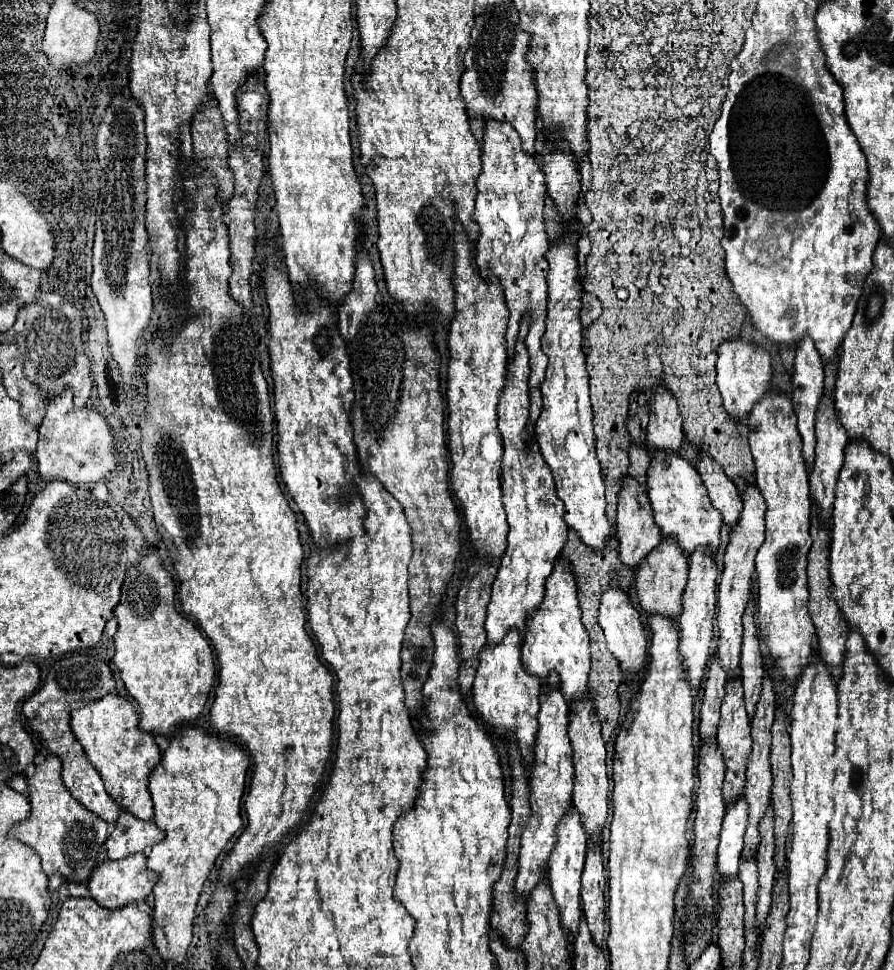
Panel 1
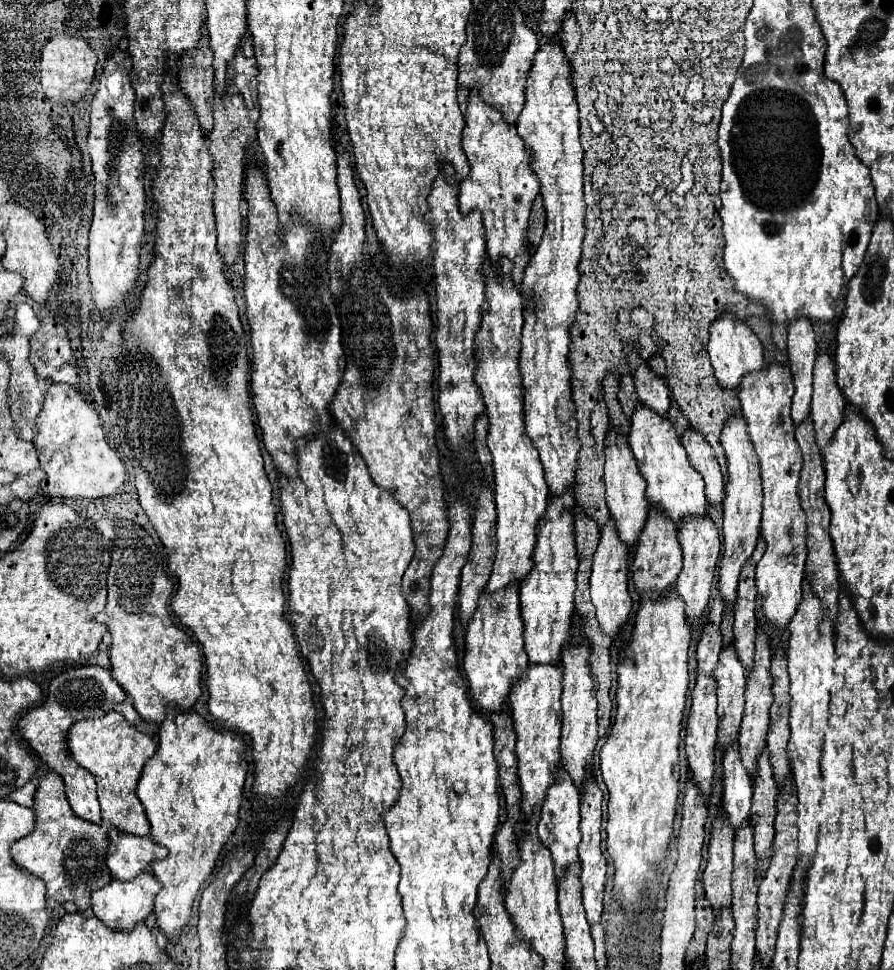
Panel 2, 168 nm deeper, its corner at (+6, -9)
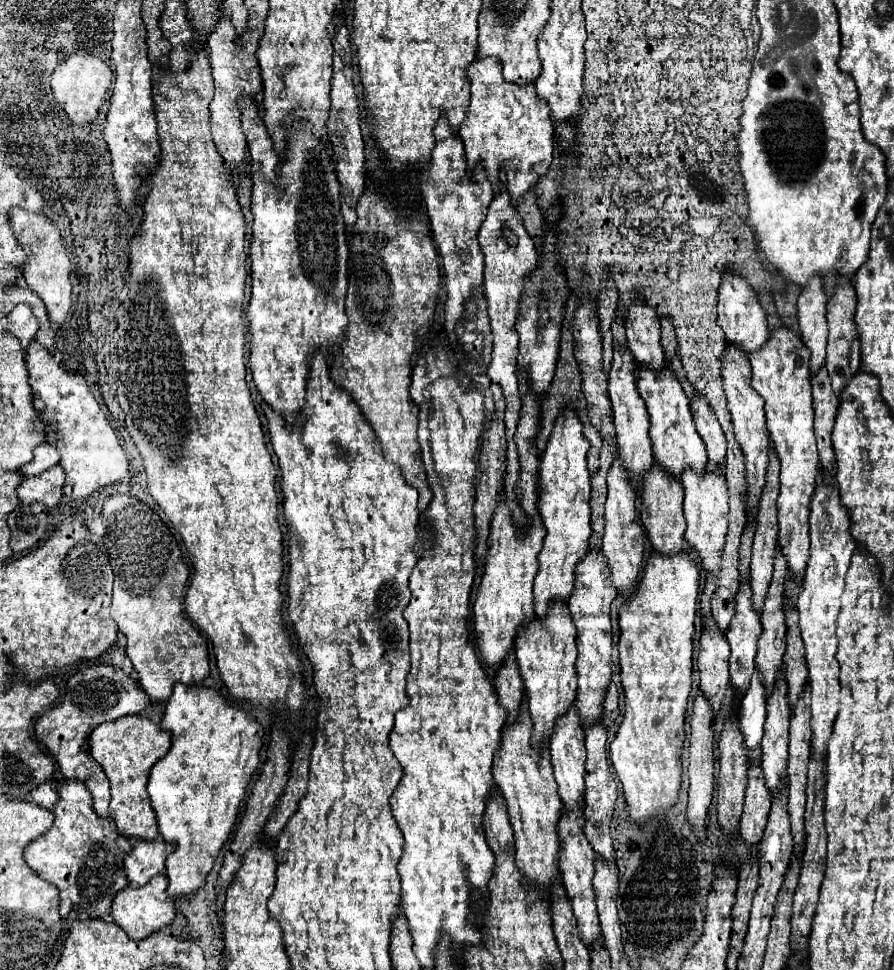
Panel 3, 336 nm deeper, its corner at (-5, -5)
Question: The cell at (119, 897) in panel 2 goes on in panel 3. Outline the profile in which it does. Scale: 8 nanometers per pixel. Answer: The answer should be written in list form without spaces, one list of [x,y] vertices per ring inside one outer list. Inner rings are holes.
[[[164,874],[154,876],[146,886],[126,886],[114,896],[110,910],[114,922],[134,940],[142,940],[152,932],[158,932],[160,928],[172,924],[176,908],[174,908],[174,900],[166,894],[166,888],[168,888],[168,878]]]

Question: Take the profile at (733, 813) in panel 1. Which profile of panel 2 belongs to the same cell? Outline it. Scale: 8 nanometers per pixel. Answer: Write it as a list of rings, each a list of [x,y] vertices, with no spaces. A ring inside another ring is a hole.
[[[737,740],[729,744],[723,756],[723,810],[729,816],[729,822],[733,828],[739,828],[747,818],[751,810],[751,794],[753,794],[753,782],[745,766],[741,764],[739,744]]]

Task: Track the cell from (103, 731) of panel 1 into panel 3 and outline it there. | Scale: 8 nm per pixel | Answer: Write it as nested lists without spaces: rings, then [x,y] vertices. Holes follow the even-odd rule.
[[[122,716],[114,722],[98,724],[90,738],[90,754],[96,762],[102,764],[112,790],[110,800],[110,816],[116,822],[120,834],[128,838],[144,838],[154,840],[158,838],[158,824],[156,814],[150,806],[150,798],[146,792],[146,782],[150,768],[170,750],[170,734],[162,730],[158,724],[150,722],[144,716]]]

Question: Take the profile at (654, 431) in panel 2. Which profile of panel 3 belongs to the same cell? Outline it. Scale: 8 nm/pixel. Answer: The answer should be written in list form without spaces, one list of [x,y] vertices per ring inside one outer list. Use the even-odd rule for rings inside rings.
[[[642,368],[640,380],[638,380],[638,392],[644,398],[648,414],[650,414],[650,440],[652,440],[652,450],[654,450],[654,462],[678,480],[686,468],[696,470],[696,474],[704,474],[706,464],[708,464],[706,448],[694,428],[690,400],[682,392],[672,370],[664,368],[660,374],[656,374],[648,368]]]

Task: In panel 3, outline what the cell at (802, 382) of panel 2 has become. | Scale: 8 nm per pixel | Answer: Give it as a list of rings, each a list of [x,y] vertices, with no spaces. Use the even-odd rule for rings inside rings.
[[[812,278],[798,298],[798,318],[800,318],[800,338],[804,346],[812,352],[810,374],[814,376],[826,358],[826,294],[822,290],[822,280]]]

